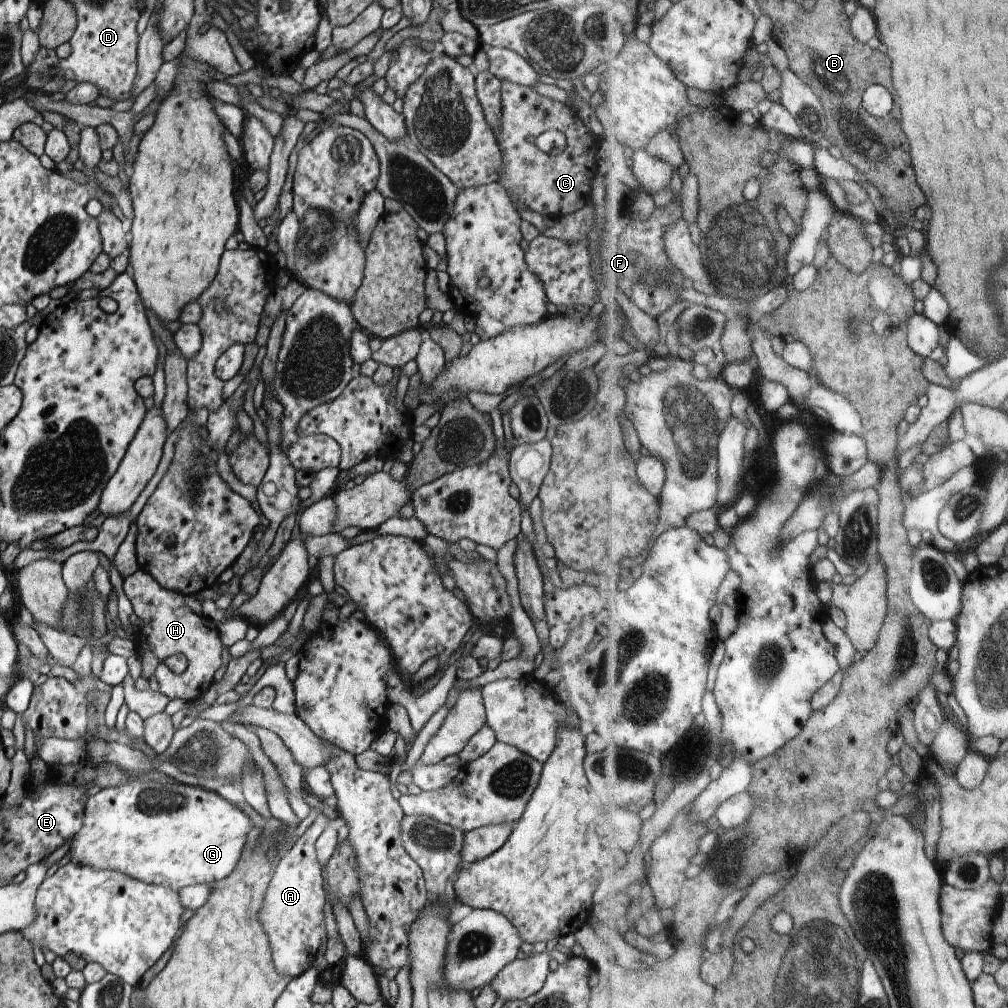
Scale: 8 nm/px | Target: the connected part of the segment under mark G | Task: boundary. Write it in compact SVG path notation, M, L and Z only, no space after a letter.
M128 781L91 795L84 808L84 824L70 839L70 862L92 870L111 870L146 884L172 890L226 878L238 864L240 852L256 833L252 820L217 792L180 782Z

